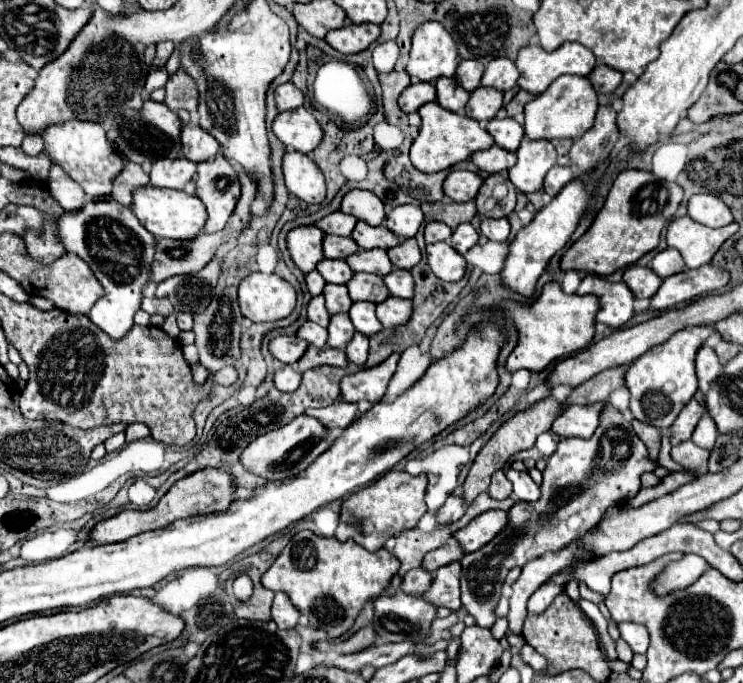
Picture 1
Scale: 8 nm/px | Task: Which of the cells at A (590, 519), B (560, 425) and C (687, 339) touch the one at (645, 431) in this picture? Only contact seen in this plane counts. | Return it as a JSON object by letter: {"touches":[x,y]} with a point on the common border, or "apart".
{"A":{"touches":[643,443]},"B":"apart","C":{"touches":[649,424]}}

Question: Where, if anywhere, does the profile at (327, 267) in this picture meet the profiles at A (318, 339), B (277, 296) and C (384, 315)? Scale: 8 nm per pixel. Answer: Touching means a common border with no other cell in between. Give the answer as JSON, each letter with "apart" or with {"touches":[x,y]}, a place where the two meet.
{"A":"apart","B":"apart","C":"apart"}

